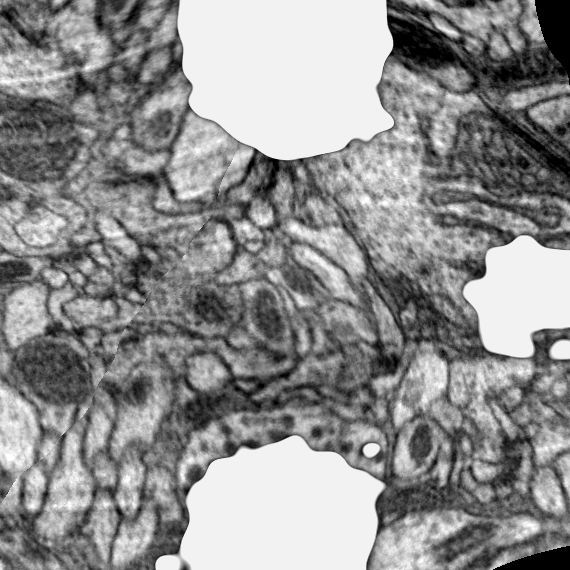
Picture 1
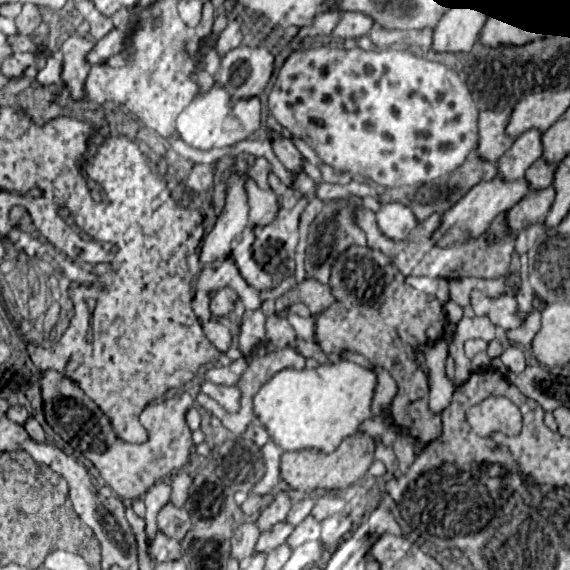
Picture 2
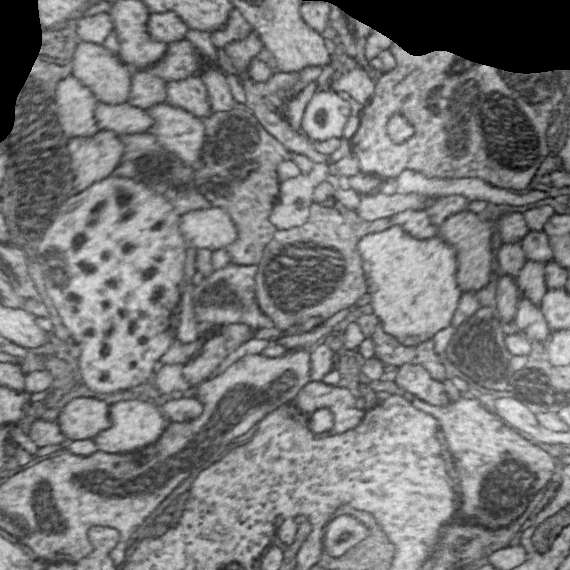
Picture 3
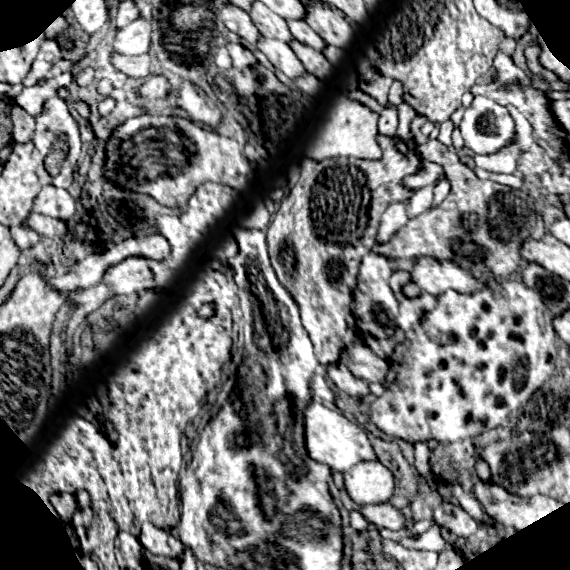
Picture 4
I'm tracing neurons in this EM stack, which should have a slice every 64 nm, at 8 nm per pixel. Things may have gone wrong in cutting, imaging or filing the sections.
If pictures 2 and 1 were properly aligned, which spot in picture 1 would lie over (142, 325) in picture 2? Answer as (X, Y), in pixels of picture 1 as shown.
(371, 147)

